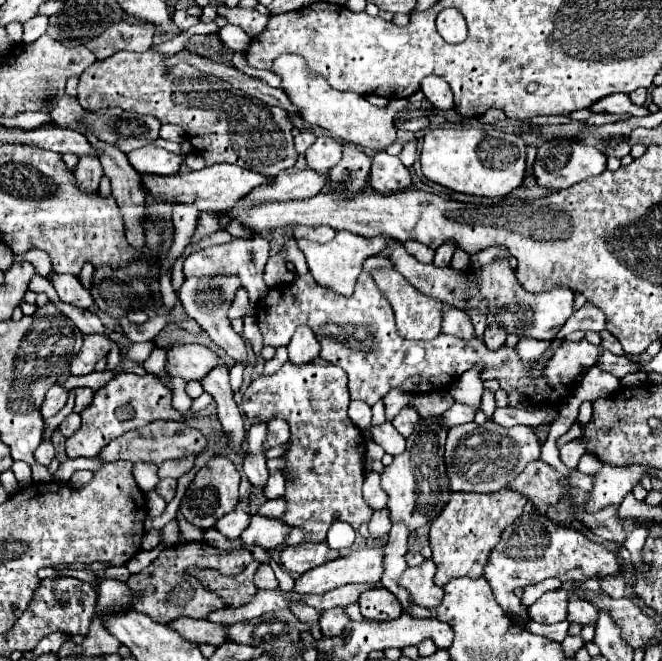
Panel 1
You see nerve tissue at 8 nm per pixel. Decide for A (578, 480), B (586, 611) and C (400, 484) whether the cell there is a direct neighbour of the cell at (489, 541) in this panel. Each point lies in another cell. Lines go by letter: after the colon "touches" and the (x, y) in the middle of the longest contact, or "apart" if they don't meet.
A: touches (517, 491)
B: apart
C: touches (442, 508)

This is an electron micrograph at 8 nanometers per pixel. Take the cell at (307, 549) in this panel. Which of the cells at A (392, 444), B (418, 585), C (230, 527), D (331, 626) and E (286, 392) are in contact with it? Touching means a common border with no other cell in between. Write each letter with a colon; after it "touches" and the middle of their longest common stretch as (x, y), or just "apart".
A: apart
B: apart
C: apart
D: apart
E: touches (316, 542)

